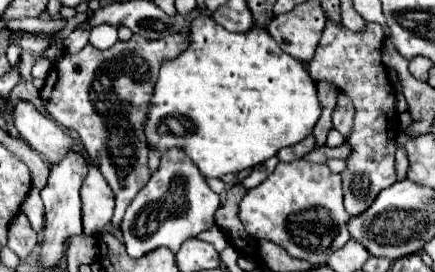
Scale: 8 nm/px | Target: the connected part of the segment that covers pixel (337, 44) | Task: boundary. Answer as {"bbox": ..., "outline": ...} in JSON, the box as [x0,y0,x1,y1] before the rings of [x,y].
{"bbox":[308,22,398,216],"outline":[[[326,22],[320,44],[314,58],[308,62],[312,78],[322,78],[336,84],[346,96],[352,98],[356,116],[354,132],[346,142],[352,144],[354,152],[346,160],[348,168],[342,172],[344,180],[344,206],[350,216],[364,214],[376,196],[396,182],[394,154],[396,154],[396,130],[398,114],[394,110],[394,88],[390,86],[386,66],[380,58],[380,46],[384,42],[384,32],[378,24],[368,22],[364,32],[350,32],[348,28],[334,26]]]}

